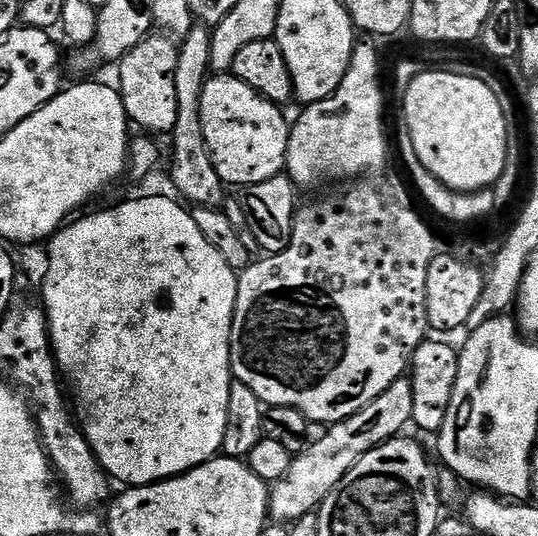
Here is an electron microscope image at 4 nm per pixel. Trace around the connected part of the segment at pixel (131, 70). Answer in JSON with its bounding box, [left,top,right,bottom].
[117,33,179,136]

